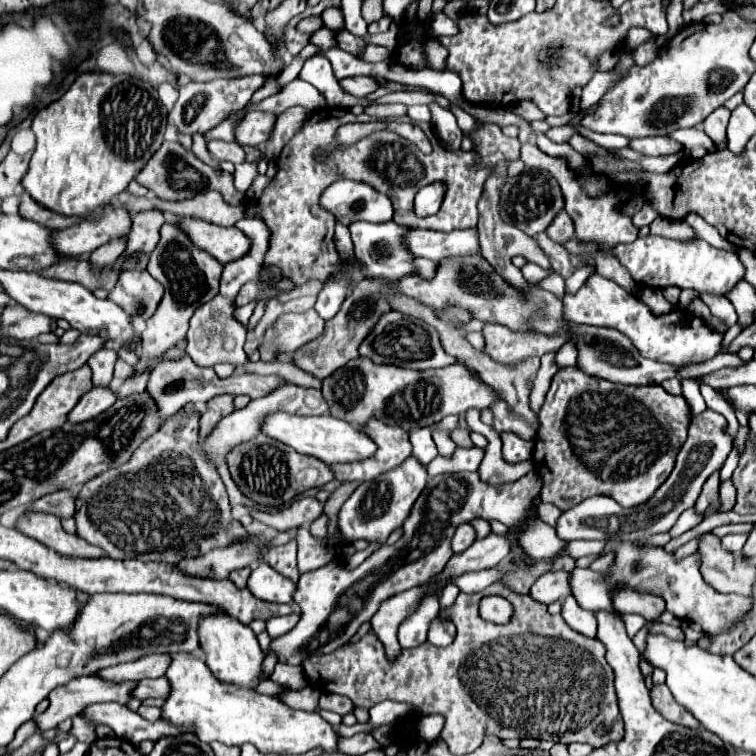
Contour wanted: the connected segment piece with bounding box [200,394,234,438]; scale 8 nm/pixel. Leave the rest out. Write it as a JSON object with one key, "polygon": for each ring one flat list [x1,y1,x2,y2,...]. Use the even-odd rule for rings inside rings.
{"polygon":[[222,394,222,396,216,396,216,398,208,400,206,402,206,412,200,416,200,436,204,438,204,434,208,434,208,430,212,430,212,426,220,418,230,414,232,410,234,410,234,404,232,404,230,394]]}

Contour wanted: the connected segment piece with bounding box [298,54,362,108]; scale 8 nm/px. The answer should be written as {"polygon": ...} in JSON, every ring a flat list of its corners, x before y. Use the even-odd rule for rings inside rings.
{"polygon":[[314,54,312,58,308,58,304,62,298,78,304,82,310,82,314,88,318,88,326,96,328,106,352,108,354,104,362,104,362,100,350,100,350,94,344,94,340,90,340,84,336,82,336,76,332,72,328,58,324,58,320,54]]}

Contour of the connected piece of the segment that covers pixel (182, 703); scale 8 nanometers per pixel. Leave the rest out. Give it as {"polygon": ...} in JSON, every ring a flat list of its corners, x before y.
{"polygon":[[170,654,172,662,166,670,166,678,170,684,170,692,164,698,162,714,160,718,168,724,190,732,198,736,202,742,222,742,228,746,242,746,242,744,254,744,260,752,274,752,274,754,304,754,316,746,322,746,324,750,336,750,336,732,334,728,318,714,318,712,304,712,294,710,286,706,278,696,264,696,256,690,232,690,232,686,220,686,216,678,212,678,208,666,192,656,192,654]]}

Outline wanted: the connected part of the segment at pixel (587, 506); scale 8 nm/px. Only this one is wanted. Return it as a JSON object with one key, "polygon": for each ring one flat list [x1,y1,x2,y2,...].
{"polygon":[[704,410,704,414,700,414,700,418,696,418,696,422,690,424,688,438,678,452,678,460,672,474,648,502,634,508,622,508,608,496,586,498,584,502,566,510,560,516,556,524,556,530,560,526,558,536,562,540,582,538,582,540,620,542,620,540,640,540,658,532,668,532,676,524,678,516,696,504,702,492,702,484,708,480,712,472,722,468,728,454,730,454,730,440,726,434,726,418,714,410]]}

